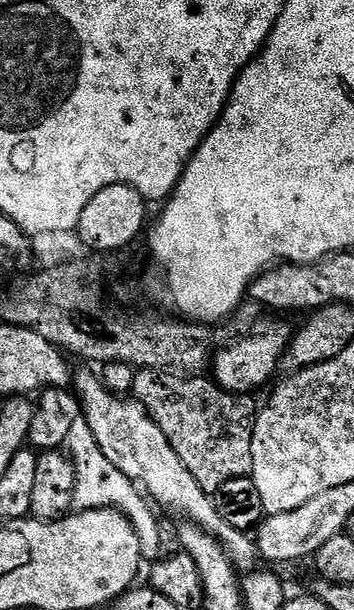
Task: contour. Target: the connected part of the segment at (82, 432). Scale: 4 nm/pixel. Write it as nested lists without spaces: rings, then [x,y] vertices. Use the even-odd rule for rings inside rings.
[[[82,415],[69,427],[65,452],[71,458],[71,464],[75,466],[74,508],[79,511],[115,509],[118,513],[122,513],[139,536],[139,552],[142,560],[147,563],[154,562],[161,553],[159,552],[159,521],[154,513],[156,510],[149,504],[140,486],[129,480],[120,469],[113,467],[109,459],[105,459],[105,451],[101,451],[89,423]]]

